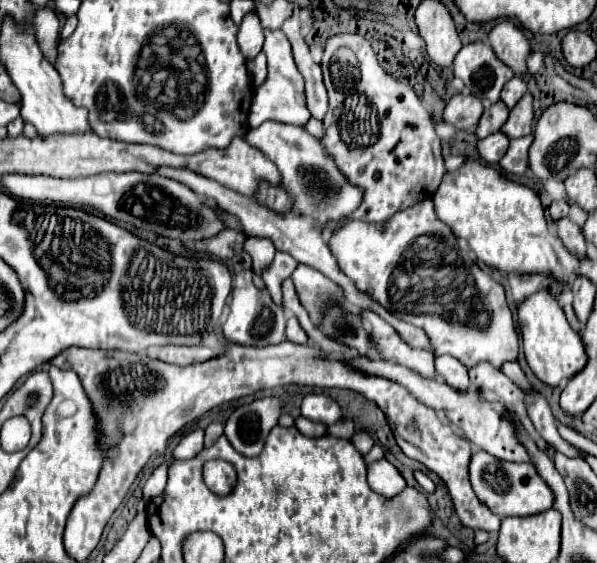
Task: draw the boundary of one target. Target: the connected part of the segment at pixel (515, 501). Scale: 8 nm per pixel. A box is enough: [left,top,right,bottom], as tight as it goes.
[469,450,553,518]

